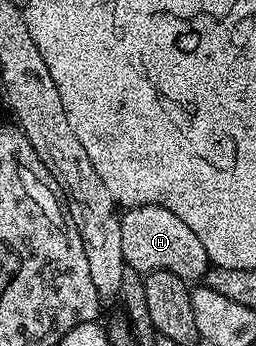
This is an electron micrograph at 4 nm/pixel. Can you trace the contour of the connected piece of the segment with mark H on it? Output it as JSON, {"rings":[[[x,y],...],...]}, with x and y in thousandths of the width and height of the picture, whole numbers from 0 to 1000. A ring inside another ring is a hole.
{"rings":[[[531,590],[496,598],[473,630],[469,714],[484,723],[496,775],[551,792],[668,786],[730,815],[773,815],[801,801],[805,777],[824,772],[805,714],[672,607],[621,590]]]}

